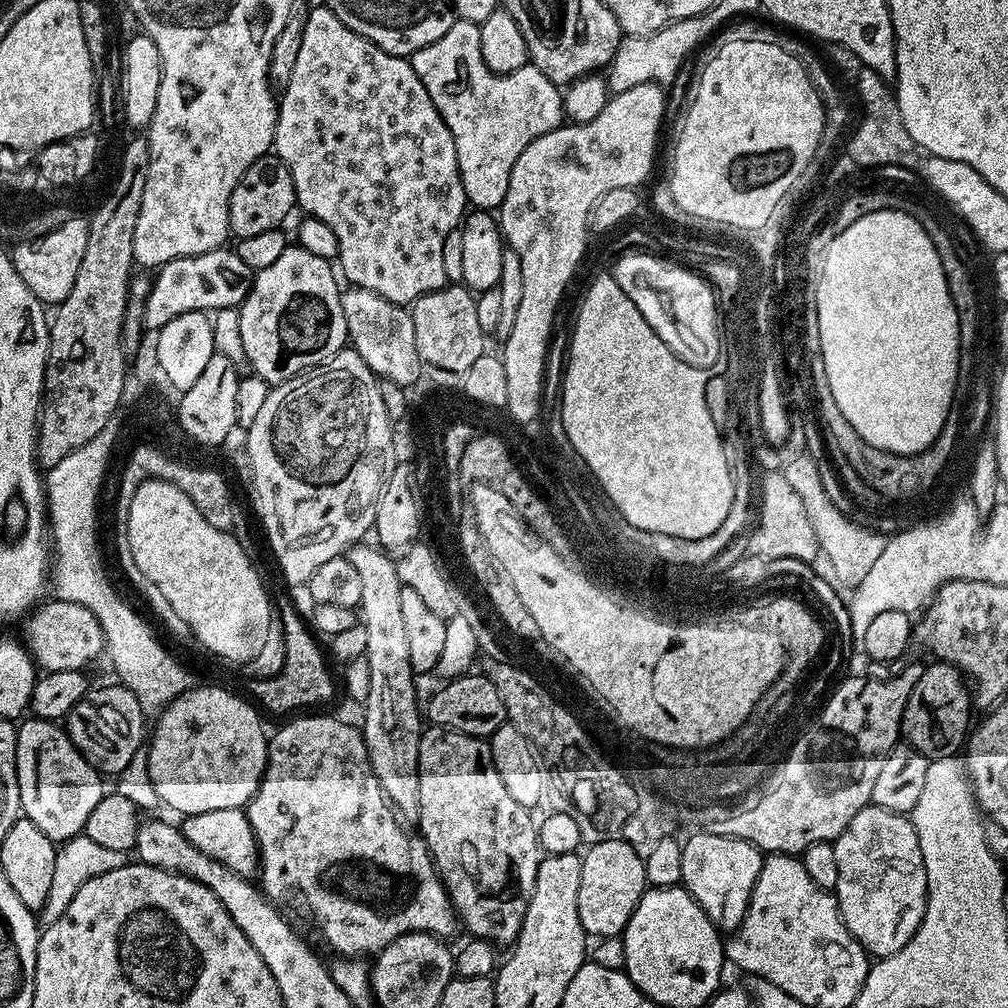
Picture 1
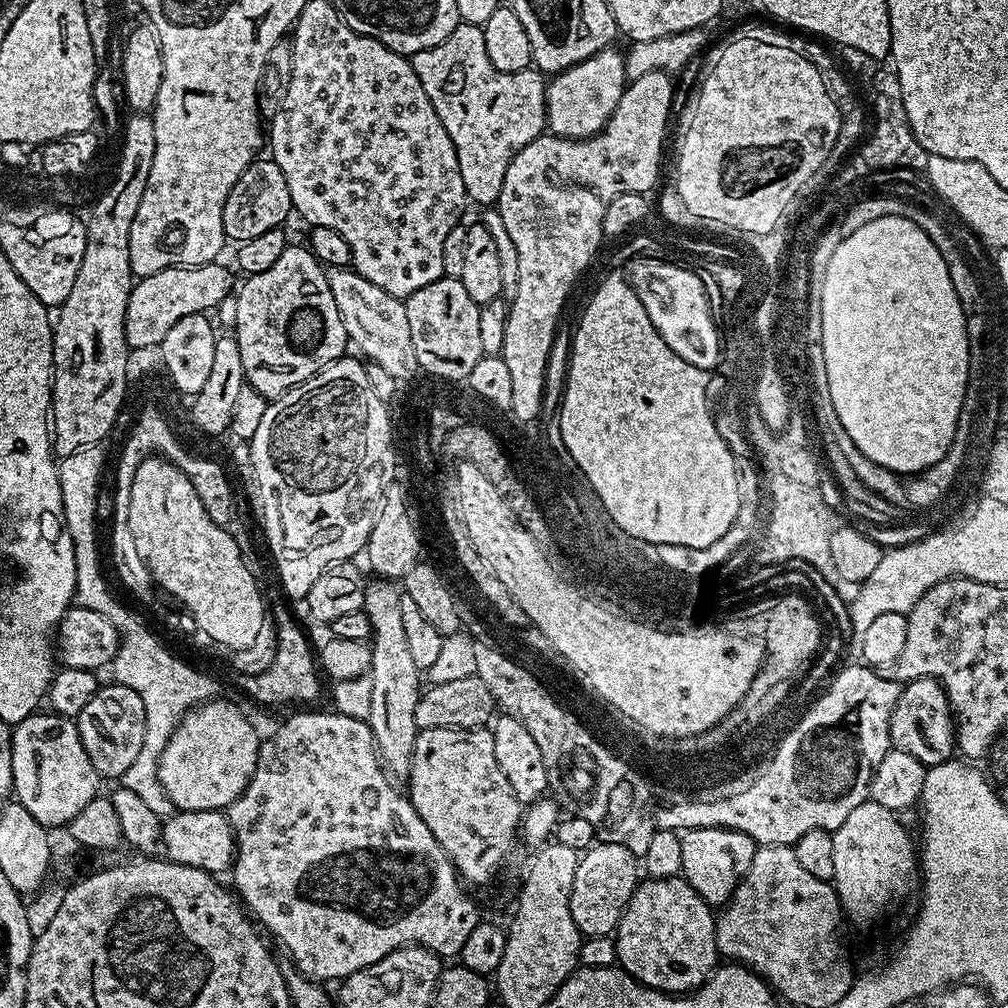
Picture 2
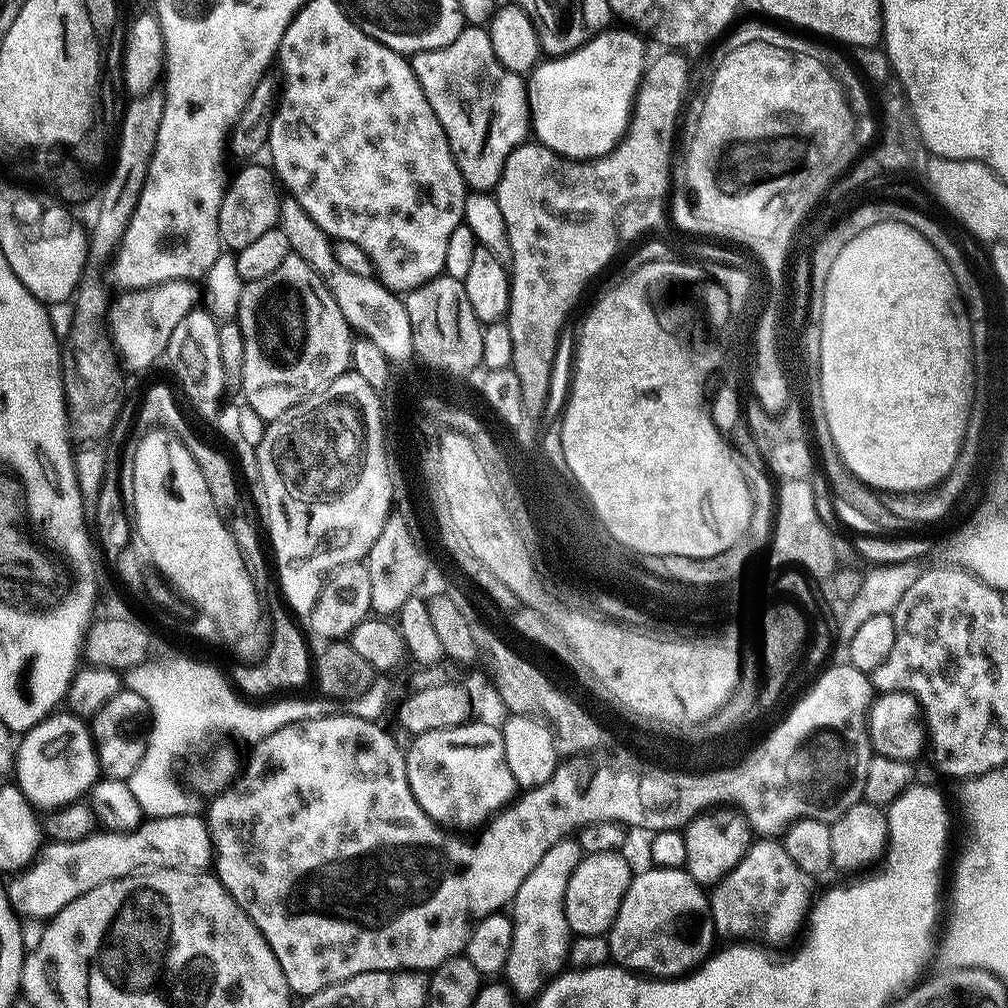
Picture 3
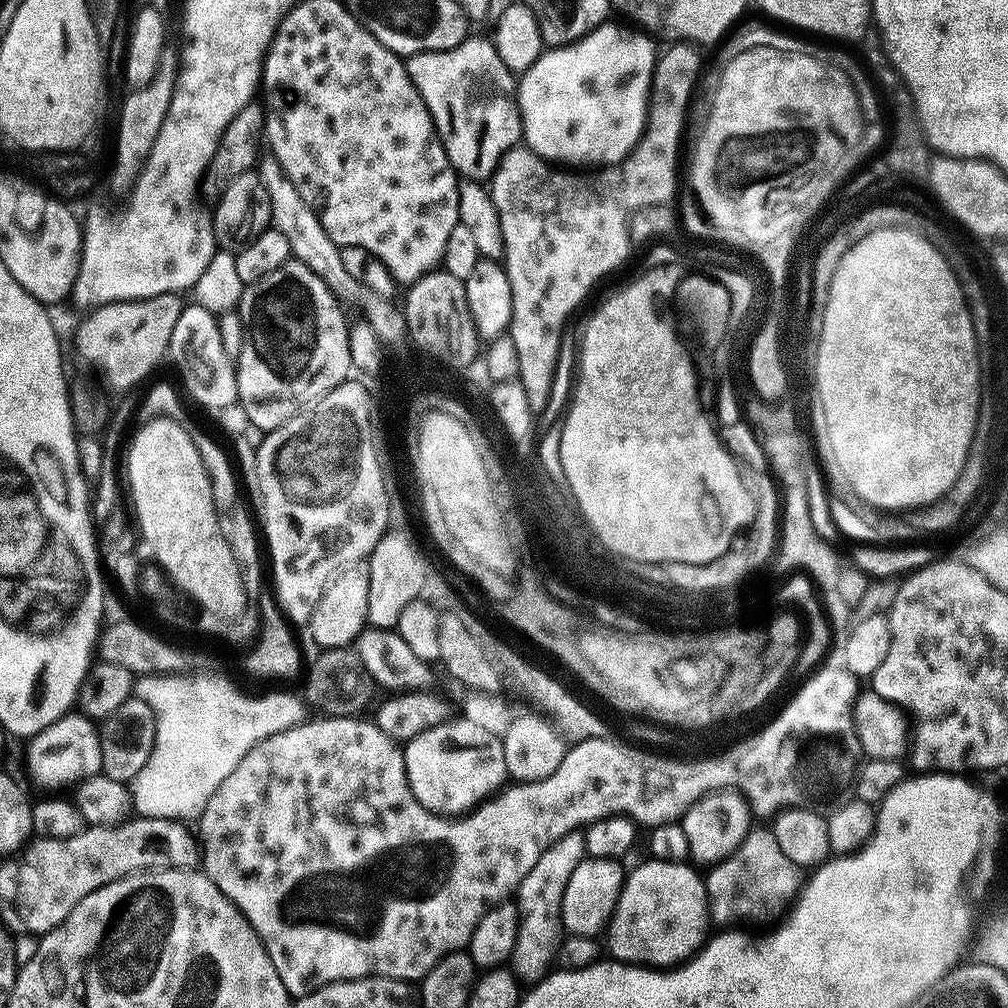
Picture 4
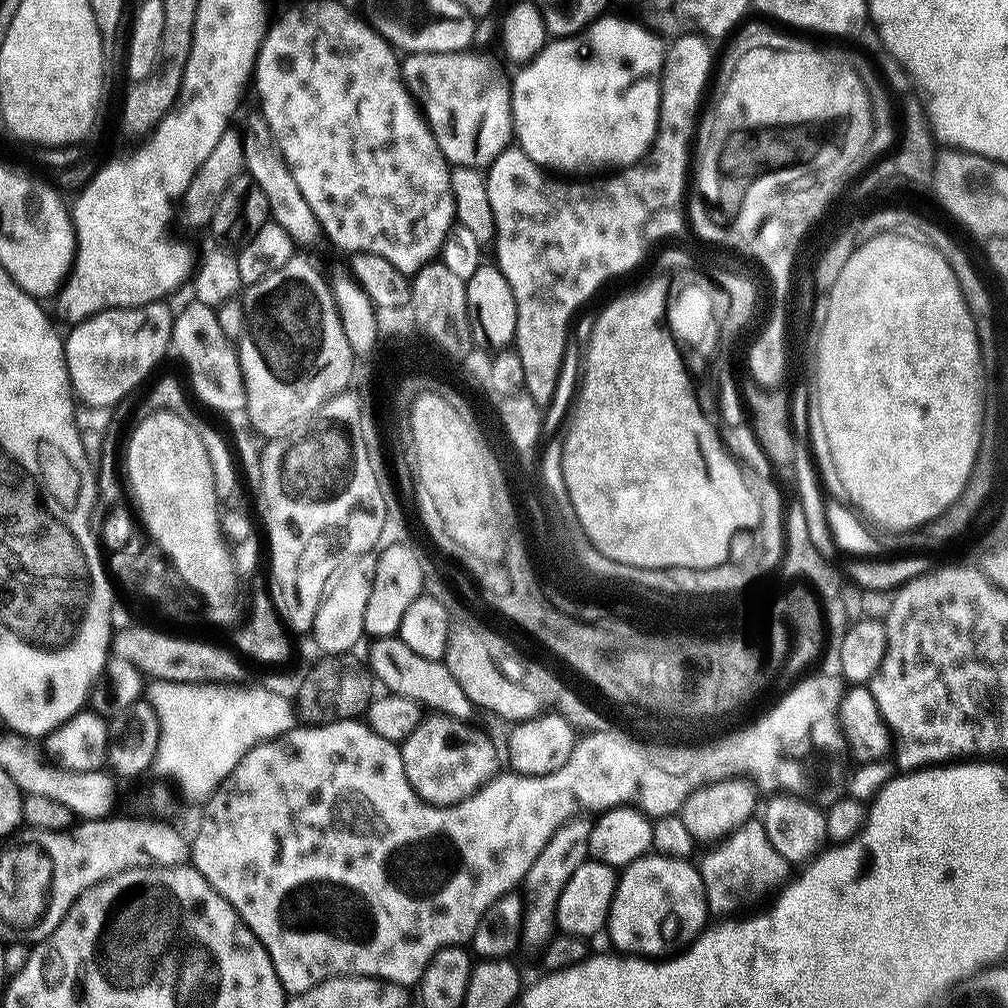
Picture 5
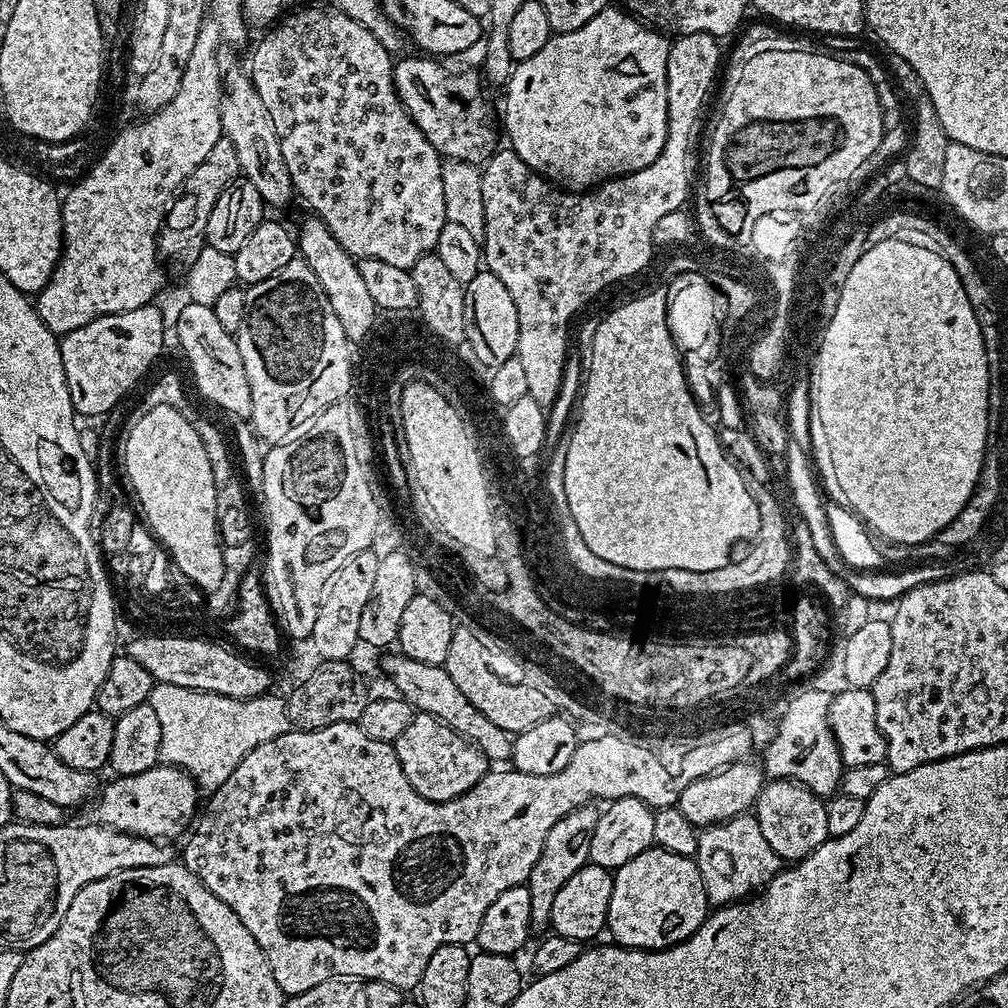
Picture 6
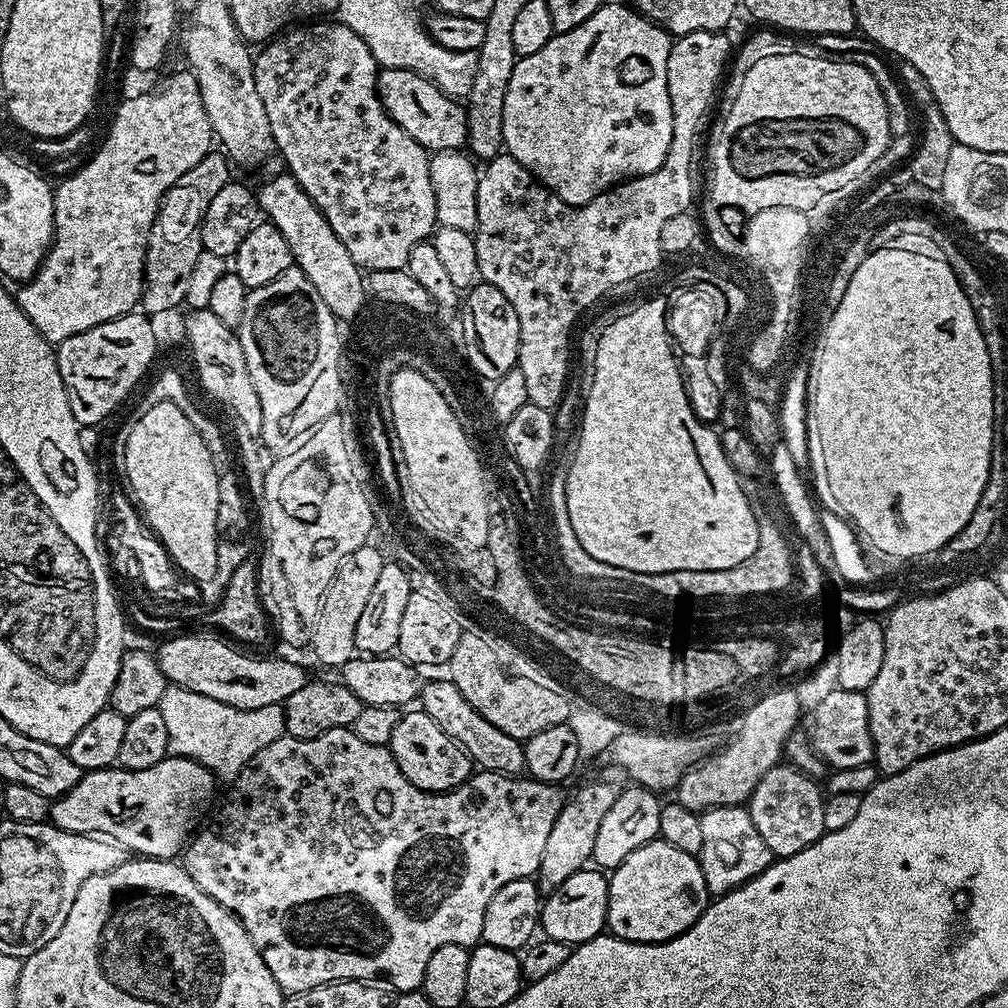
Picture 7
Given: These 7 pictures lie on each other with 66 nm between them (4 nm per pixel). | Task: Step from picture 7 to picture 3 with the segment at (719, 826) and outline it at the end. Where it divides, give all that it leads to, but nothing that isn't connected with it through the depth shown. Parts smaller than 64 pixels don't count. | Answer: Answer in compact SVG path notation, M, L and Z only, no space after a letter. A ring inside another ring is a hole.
M760 838L757 839L752 845L746 850L746 854L742 858L742 862L738 862L738 866L734 866L734 870L730 870L728 875L724 876L720 880L719 884L715 885L710 892L710 907L712 910L712 926L717 937L725 936L725 941L728 942L740 942L745 938L750 938L746 936L753 936L756 940L761 940L761 945L767 946L766 944L784 944L800 927L805 927L806 921L809 919L810 913L814 908L814 896L812 898L812 884L813 881L809 876L802 870L798 870L796 863L791 860L790 854L786 854L783 843L776 838Z

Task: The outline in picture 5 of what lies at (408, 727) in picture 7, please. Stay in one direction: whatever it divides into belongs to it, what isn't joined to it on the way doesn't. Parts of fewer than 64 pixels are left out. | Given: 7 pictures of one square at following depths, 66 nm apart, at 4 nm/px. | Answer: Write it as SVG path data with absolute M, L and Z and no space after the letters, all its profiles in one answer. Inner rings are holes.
M432 714L432 717L421 719L419 726L411 732L400 744L402 766L406 770L406 778L414 791L424 799L427 804L447 806L458 804L474 795L493 776L497 775L502 756L496 753L496 744L484 732L471 728L471 723L463 720L453 720L451 716Z

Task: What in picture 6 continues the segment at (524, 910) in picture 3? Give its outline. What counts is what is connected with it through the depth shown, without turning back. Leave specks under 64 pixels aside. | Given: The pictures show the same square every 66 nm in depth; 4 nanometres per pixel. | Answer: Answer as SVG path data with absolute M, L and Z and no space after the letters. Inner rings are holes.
M595 803L584 804L580 808L570 810L558 822L550 834L546 834L546 842L542 842L542 854L538 854L538 862L534 862L534 870L530 870L530 878L526 887L530 890L530 918L533 929L547 929L552 923L554 898L558 898L558 890L578 874L584 865L589 863L590 840L594 836L595 826L601 816L601 809Z

